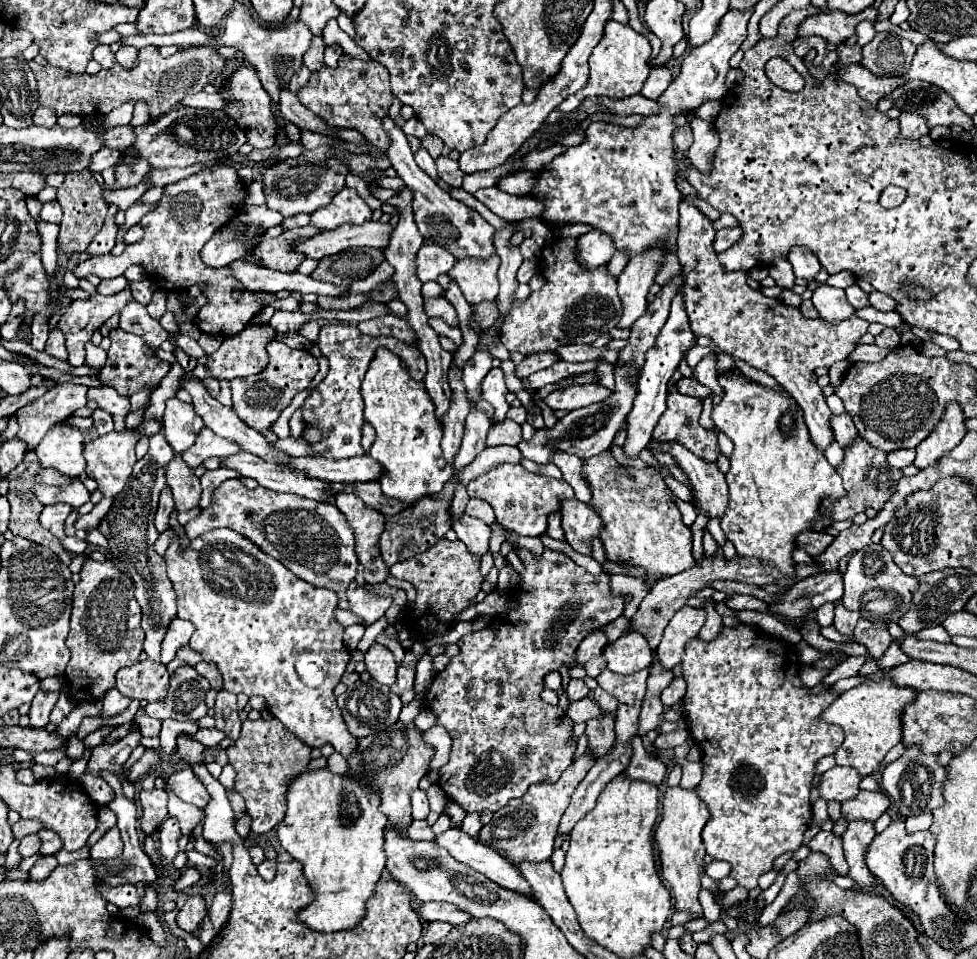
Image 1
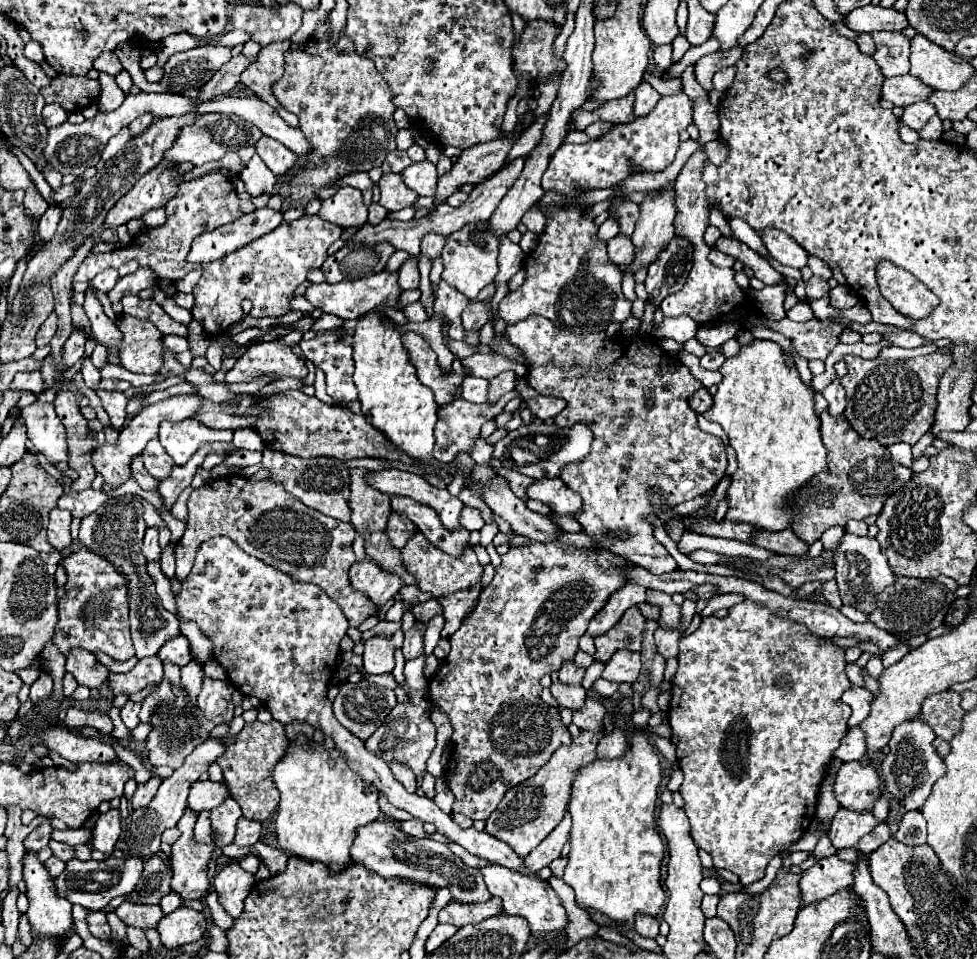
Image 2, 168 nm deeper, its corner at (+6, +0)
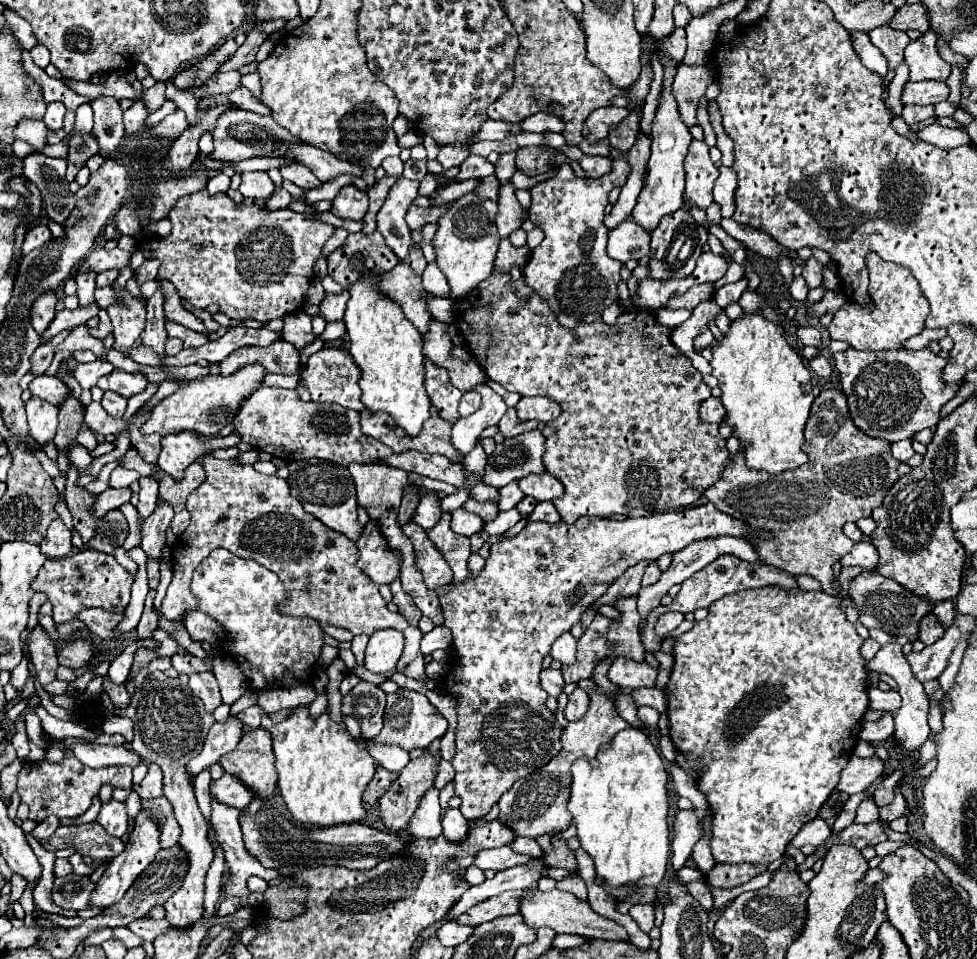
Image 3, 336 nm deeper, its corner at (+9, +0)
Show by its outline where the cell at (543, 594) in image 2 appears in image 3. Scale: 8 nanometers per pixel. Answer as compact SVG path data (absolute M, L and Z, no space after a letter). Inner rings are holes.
M709 502L627 520L581 516L573 524L563 520L557 524L529 522L517 536L491 546L491 554L479 576L469 576L457 586L451 582L445 584L445 588L435 590L445 612L445 626L453 632L453 648L459 654L453 656L443 686L447 694L457 698L459 726L455 730L457 754L453 758L453 768L457 772L455 794L461 798L461 814L467 820L485 816L515 780L531 774L533 768L545 766L561 750L559 738L563 728L557 724L555 714L547 710L547 692L541 692L541 686L537 684L543 656L549 654L553 640L569 632L609 584L639 560L657 560L663 554L679 552L695 540L723 534L747 538L751 530L745 522L719 512Z

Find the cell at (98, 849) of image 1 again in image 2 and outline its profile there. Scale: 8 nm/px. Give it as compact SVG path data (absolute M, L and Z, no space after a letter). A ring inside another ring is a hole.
M108 810L106 814L100 814L94 830L92 830L92 844L102 854L112 854L114 846L120 836L120 812Z

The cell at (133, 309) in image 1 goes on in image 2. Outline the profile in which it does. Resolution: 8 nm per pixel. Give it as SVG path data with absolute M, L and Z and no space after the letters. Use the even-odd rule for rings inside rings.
M164 336L164 346L172 352L184 352L188 350L188 340L182 338L182 336Z

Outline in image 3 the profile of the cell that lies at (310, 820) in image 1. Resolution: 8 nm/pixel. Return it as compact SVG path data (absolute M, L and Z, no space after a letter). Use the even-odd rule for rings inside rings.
M297 706L289 718L273 724L269 716L261 726L273 738L275 766L279 772L279 790L289 808L291 820L305 828L323 828L343 822L359 822L365 816L363 790L373 778L375 760L359 748L353 736L329 718L325 710L319 718L311 718L309 706Z

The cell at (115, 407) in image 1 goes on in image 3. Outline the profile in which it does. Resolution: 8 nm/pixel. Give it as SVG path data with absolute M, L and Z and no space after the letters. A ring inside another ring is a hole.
M105 392L103 400L101 400L101 406L109 416L121 418L125 414L125 410L127 410L127 400L123 396L117 396L115 392Z

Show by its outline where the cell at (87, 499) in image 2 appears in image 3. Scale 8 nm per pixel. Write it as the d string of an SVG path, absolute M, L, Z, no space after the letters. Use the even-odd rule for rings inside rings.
M107 488L105 492L101 492L97 496L97 502L93 506L93 514L97 518L105 516L105 512L113 510L113 508L121 508L125 502L129 502L133 496L131 488L121 488L121 490L115 490L115 488Z

